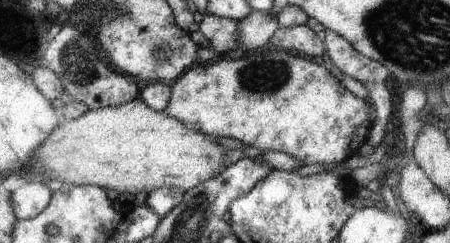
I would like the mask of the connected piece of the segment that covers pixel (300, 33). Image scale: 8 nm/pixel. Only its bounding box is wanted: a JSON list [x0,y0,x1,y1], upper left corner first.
[269,25,327,60]

